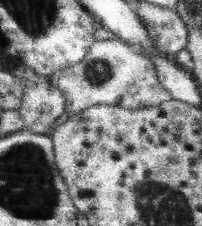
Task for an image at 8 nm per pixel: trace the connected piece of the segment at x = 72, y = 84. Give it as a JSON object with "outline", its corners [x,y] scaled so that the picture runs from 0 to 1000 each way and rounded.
{"outline":[[[569,164],[480,177],[436,243],[366,296],[282,314],[238,354],[287,385],[327,434],[322,491],[381,504],[470,465],[559,465],[609,478],[693,482],[842,447],[851,416],[797,372],[772,283],[653,199]]]}

